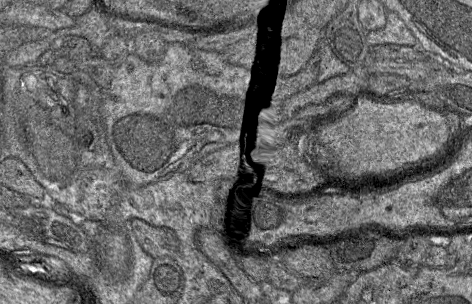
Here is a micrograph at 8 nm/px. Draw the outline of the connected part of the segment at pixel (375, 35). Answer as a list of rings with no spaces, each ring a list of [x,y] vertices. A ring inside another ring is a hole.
[[[388,10],[385,26],[379,30],[368,31],[366,41],[370,47],[383,44],[418,47],[417,38],[402,18],[397,13]]]

